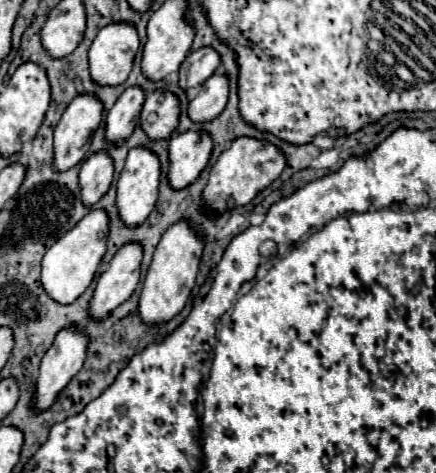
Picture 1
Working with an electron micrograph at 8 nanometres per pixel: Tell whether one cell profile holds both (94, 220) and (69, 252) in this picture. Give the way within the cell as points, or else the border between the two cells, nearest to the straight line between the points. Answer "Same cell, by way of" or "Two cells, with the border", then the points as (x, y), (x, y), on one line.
Same cell, by way of (86, 238)

